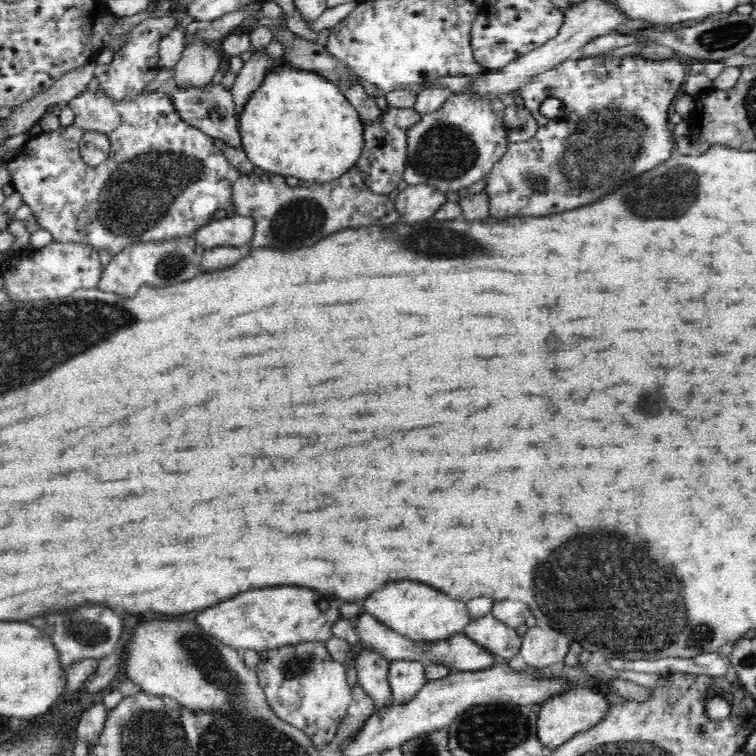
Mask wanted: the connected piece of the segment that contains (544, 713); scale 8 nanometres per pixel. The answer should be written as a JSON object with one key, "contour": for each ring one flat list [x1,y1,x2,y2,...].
{"contour":[[574,688,560,696,554,696,542,704,542,710,538,714,538,740,542,742,546,752,554,752,566,746,566,742,570,742,572,738,576,738,576,734,582,734,594,728,606,716,608,708,610,704,608,704,606,694,594,692,588,688]]}

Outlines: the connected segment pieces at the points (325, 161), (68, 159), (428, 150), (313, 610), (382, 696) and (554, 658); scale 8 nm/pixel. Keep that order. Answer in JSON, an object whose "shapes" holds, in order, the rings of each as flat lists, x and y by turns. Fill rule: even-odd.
{"shapes":[[[288,62,278,66,276,70,270,70,262,86,250,98,250,104,246,104,244,112,240,114,240,134,244,154,252,160,254,166,272,174,296,176,304,182,334,182,352,166,356,166,366,146,364,122,360,118,360,112,352,106,340,86,314,72,296,70]],[[170,82,158,90,148,88,122,100,114,100,104,90,92,86,68,104,76,114,72,126,54,132,36,130,20,154,6,162,10,184,22,196,24,204,32,208,32,216,40,222,40,228,54,236,54,242,86,242,98,252,108,250,114,256,130,244,194,236,194,230,210,224,218,210,226,210,234,194,234,182,242,174,230,166,224,152,214,144,216,138,176,114,166,94,172,86],[88,130,106,132,112,140,110,158,96,168,88,166,80,154,80,140]],[[476,88,452,94,436,112,422,116,408,128,408,162,404,182,410,186,434,186,442,192,468,190,470,184,484,180,502,162,512,144,506,130,506,106,500,96,480,96]],[[276,586,276,588,264,588,264,590,252,590,236,594,234,598,212,606,198,614,196,622,198,626,224,642,226,646,232,646,234,650,256,650,258,654,266,650,278,650,282,646,296,646,300,642,328,642,332,638,332,626,342,620,340,614,340,600,330,600,330,608,326,612,318,610,320,594,314,590,298,588,298,586]],[[362,648,354,662,358,670,358,686,364,688,364,692,374,700,376,710,392,706,394,700,394,690,390,684,390,660,384,656]],[[534,626,522,638,520,656,526,660,528,668,544,670,548,666,560,664,566,660,572,640,564,634,548,628,548,626]]]}

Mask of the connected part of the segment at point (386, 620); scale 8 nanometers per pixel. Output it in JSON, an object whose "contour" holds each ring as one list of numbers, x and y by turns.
{"contour":[[388,582,376,594,370,594,364,602,364,610,374,614,376,620,402,638,410,638,414,642,446,642,456,634,466,634,466,626,472,622,468,612,468,604,464,600,454,600,426,584,420,582]]}

